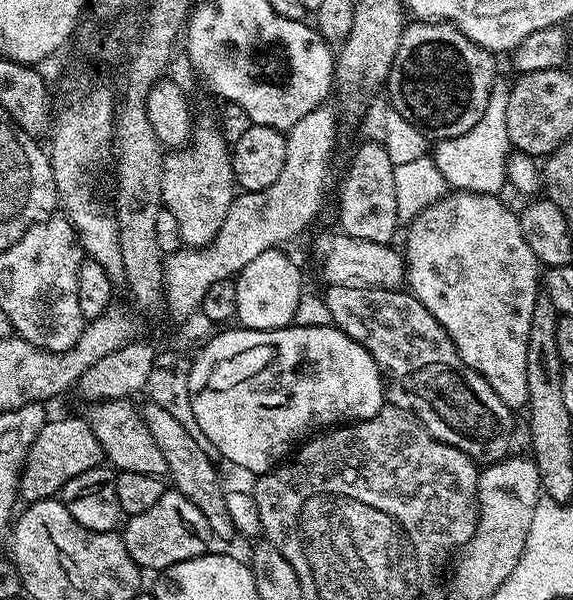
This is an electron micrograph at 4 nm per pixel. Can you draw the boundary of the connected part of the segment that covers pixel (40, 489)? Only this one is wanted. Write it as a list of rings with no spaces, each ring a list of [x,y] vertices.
[[[51,418],[36,433],[36,441],[26,454],[22,466],[22,476],[18,479],[18,494],[23,504],[29,505],[41,499],[55,498],[62,487],[72,477],[80,477],[80,473],[88,473],[88,469],[99,466],[104,456],[100,449],[100,441],[96,441],[96,433],[92,433],[89,422],[82,419]]]

